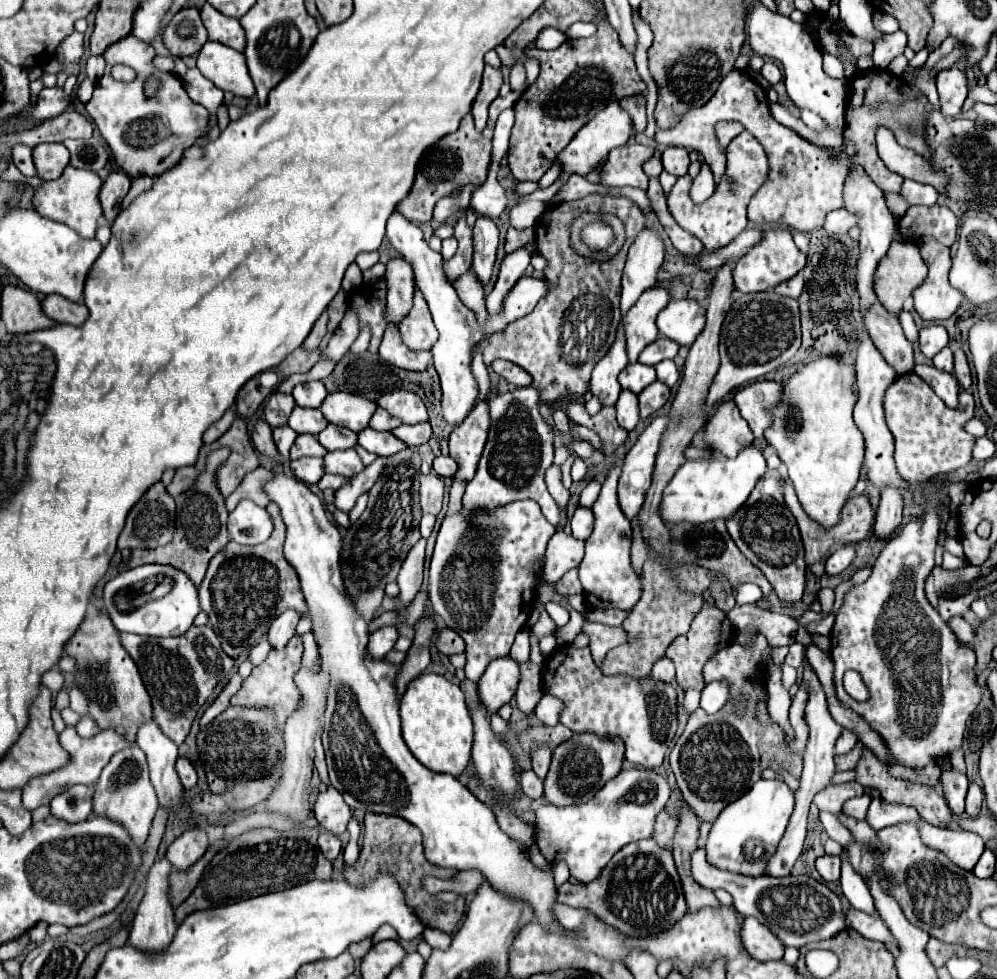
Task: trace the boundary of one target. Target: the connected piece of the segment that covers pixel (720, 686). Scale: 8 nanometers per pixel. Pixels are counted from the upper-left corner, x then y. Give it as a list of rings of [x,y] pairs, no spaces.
[[[722,679],[722,681],[710,681],[706,683],[706,687],[702,689],[702,699],[700,699],[700,707],[706,711],[706,713],[716,713],[720,711],[726,701],[730,699],[730,687],[728,687],[728,681]]]

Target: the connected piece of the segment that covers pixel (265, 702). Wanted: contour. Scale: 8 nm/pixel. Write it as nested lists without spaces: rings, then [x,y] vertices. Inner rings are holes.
[[[296,635],[292,637],[292,641],[288,641],[286,649],[282,649],[280,653],[270,651],[266,661],[262,665],[258,665],[256,669],[252,669],[250,677],[242,681],[240,691],[232,697],[232,705],[240,705],[240,707],[264,707],[264,709],[272,709],[276,715],[276,721],[280,727],[284,727],[284,721],[288,719],[288,713],[292,713],[292,709],[296,709],[296,705],[300,705],[300,691],[294,685],[294,673],[300,665],[302,659],[302,637]]]

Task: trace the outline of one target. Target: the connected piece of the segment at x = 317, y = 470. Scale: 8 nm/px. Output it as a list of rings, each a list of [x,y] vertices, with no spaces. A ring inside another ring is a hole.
[[[304,457],[304,459],[296,459],[296,461],[290,461],[290,469],[292,473],[304,481],[306,485],[312,485],[312,483],[318,483],[324,475],[324,469],[322,469],[322,459],[320,457]]]

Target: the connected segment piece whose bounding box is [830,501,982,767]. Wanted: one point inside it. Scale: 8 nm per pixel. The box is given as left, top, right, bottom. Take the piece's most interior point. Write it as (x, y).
(885, 629)

